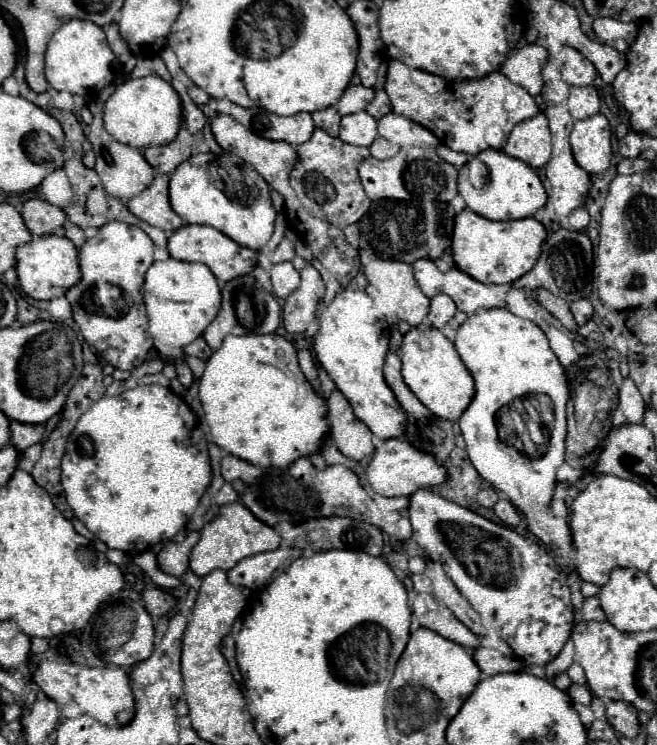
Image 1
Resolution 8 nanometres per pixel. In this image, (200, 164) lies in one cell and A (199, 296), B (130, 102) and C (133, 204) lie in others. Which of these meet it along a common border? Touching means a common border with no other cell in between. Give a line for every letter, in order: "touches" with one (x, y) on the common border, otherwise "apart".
A: apart
B: apart
C: touches (169, 203)

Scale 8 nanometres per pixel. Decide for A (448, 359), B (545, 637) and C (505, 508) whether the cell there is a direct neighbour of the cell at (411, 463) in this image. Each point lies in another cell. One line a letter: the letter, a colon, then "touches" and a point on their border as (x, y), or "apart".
A: apart
B: touches (418, 488)
C: apart

